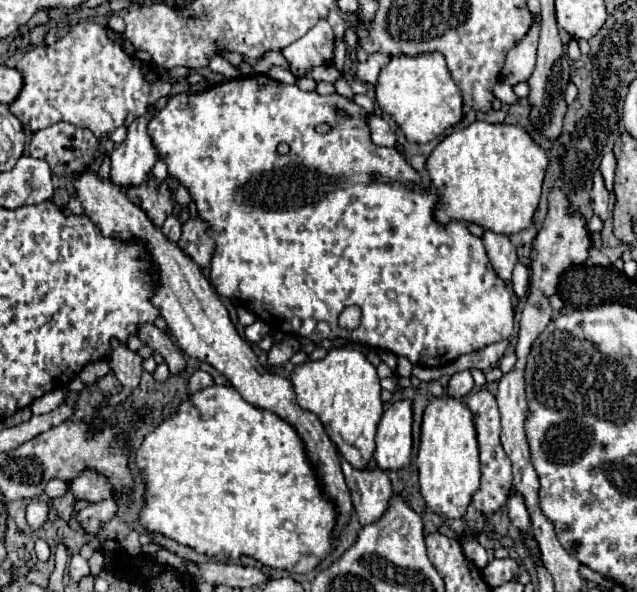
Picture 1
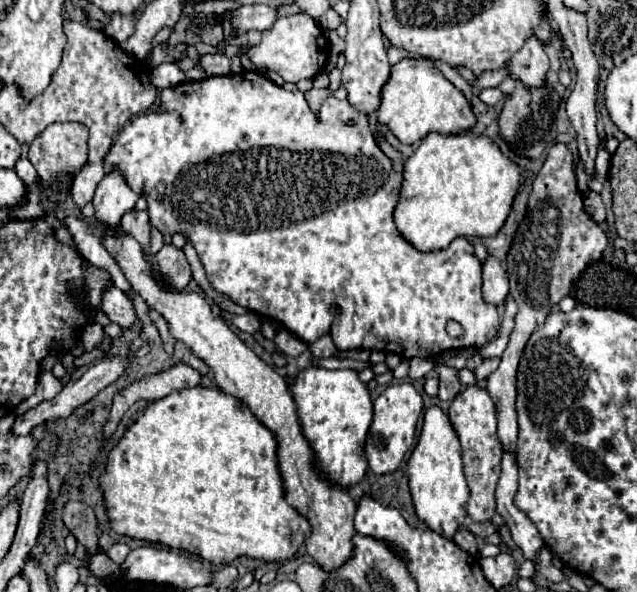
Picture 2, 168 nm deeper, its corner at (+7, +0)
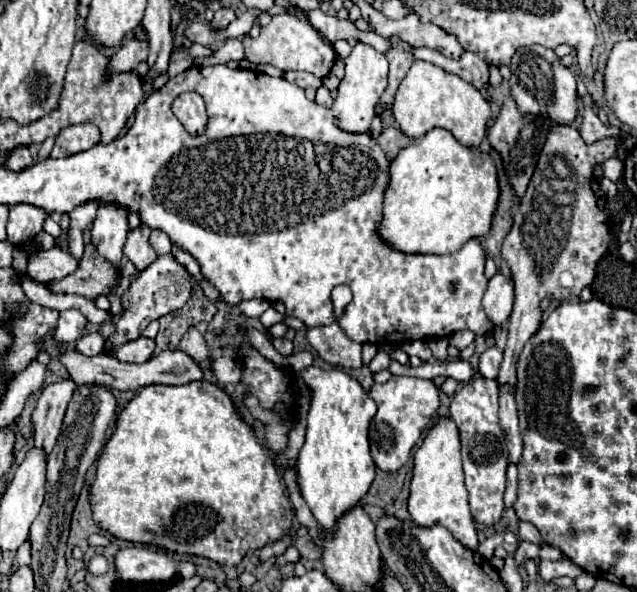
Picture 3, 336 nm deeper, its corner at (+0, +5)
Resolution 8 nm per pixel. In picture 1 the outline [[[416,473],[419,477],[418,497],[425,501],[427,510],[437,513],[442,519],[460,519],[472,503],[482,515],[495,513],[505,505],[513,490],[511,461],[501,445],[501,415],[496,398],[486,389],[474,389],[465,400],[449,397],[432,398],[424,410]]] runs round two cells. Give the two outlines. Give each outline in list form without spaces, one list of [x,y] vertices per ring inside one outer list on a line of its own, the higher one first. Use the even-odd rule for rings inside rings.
[[[474,389],[464,402],[471,411],[476,426],[481,472],[480,488],[473,495],[471,503],[482,515],[490,515],[505,505],[513,490],[511,461],[501,445],[501,415],[495,396],[486,389]]]
[[[447,393],[432,398],[423,415],[416,459],[418,497],[425,501],[427,510],[437,513],[442,519],[460,519],[466,515],[473,495],[480,488],[479,449],[473,415],[463,400],[449,397]]]

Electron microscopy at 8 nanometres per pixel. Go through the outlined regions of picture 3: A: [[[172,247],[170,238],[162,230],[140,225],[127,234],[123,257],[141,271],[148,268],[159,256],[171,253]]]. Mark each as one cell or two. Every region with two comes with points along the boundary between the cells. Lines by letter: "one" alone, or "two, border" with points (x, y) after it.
A: two, border (151, 229), (148, 236), (149, 245), (158, 256)

